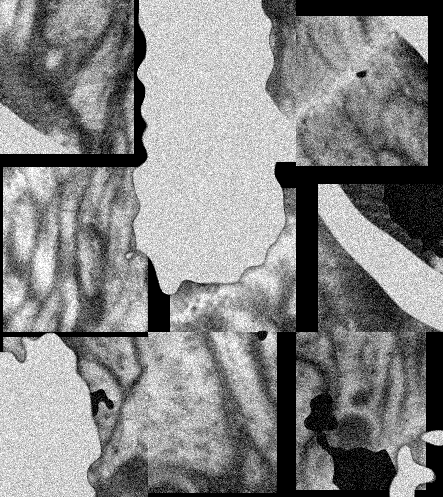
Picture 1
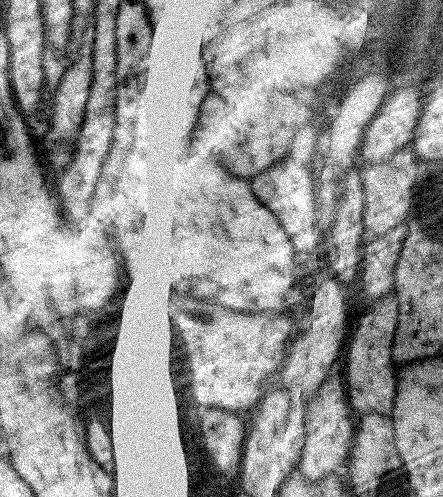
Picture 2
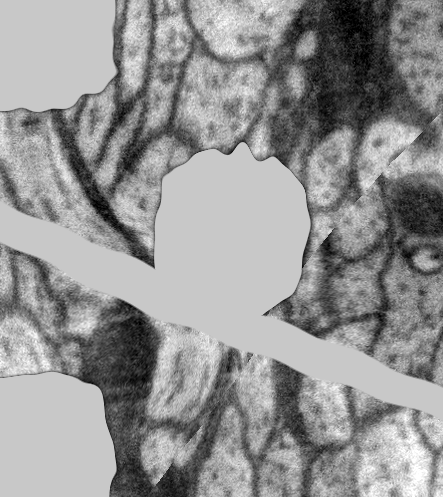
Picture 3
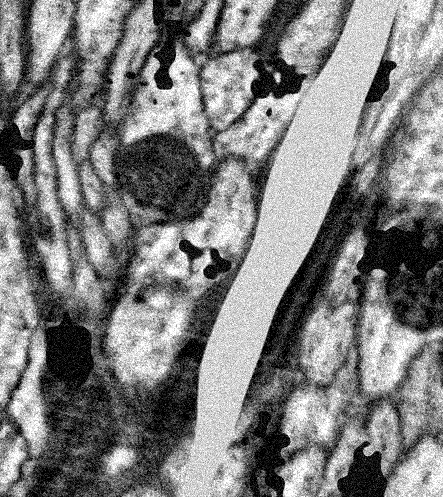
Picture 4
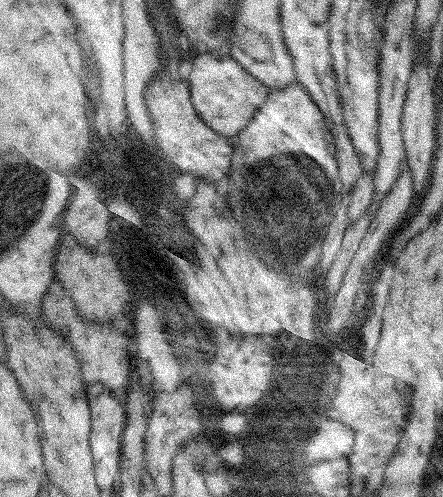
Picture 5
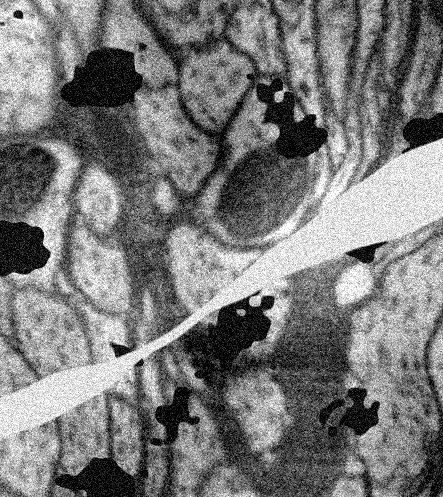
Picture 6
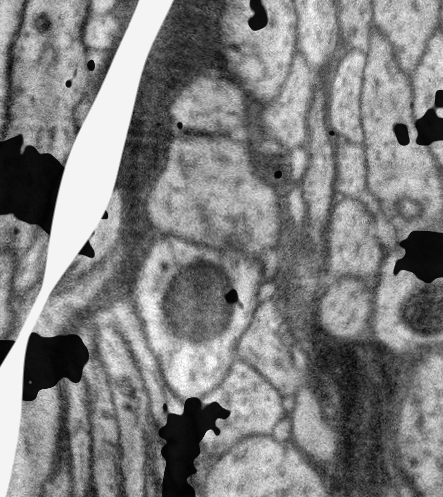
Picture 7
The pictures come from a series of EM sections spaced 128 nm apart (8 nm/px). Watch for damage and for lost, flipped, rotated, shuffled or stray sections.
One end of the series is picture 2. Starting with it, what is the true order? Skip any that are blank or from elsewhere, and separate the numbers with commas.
2, 3, 7, 6, 5, 4, 1

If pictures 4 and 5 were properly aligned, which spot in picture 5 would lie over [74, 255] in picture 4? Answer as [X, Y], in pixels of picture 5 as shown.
[345, 312]

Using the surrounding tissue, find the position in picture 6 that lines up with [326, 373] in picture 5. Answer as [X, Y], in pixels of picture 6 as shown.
[342, 390]

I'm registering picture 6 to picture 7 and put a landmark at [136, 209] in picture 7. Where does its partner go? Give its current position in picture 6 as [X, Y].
[308, 301]

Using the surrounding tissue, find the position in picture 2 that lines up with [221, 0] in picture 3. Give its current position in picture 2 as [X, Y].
[229, 44]

